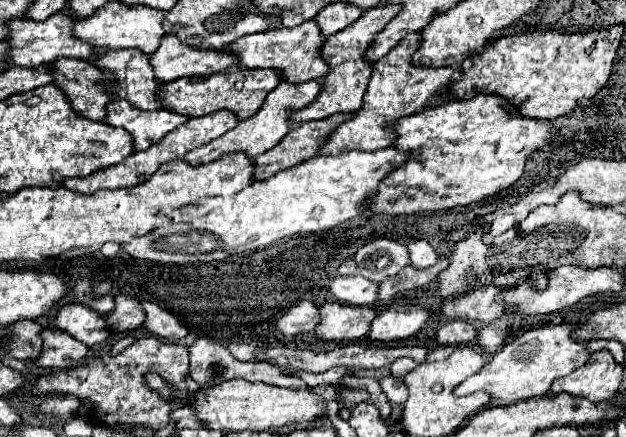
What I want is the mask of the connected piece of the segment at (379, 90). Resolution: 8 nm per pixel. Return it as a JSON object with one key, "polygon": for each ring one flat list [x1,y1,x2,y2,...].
{"polygon":[[422,31,408,33,398,43,398,47,394,47,386,57,374,63,374,73,368,83,368,91,366,91,362,109,356,111,356,115,350,121,342,123,330,135,330,141,326,141,320,155,338,155,338,153,352,151,352,149,376,151,376,149,394,145,398,139,398,133,392,129,392,125,400,117,422,111,426,103,434,97,434,93,450,83,452,73,456,71,454,67,422,67,422,65,412,63,412,55,420,47,420,43,422,43]]}

